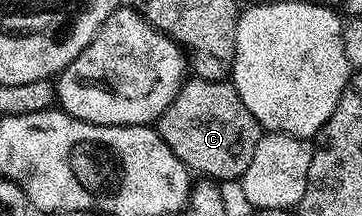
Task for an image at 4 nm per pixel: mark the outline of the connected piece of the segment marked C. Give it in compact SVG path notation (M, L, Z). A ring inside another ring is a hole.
M197 76L180 86L154 128L189 171L217 183L243 177L262 136L259 123L246 111L231 80L207 81Z

